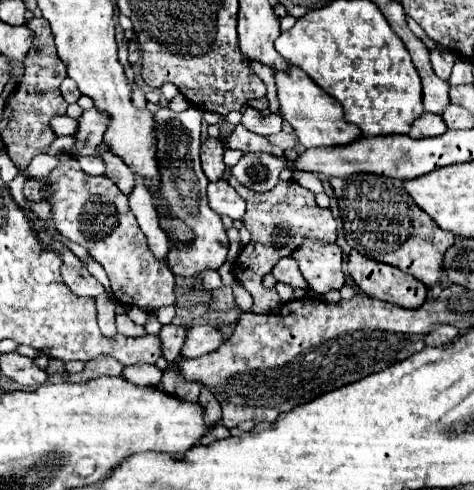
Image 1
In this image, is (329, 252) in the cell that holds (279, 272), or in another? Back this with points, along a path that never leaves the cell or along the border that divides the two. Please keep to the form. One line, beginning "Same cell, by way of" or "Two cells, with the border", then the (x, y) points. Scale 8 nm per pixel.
Two cells, with the border (292, 256), (297, 261), (297, 266), (299, 266), (300, 271), (304, 276), (304, 279), (306, 279), (306, 281), (308, 282), (309, 289)

